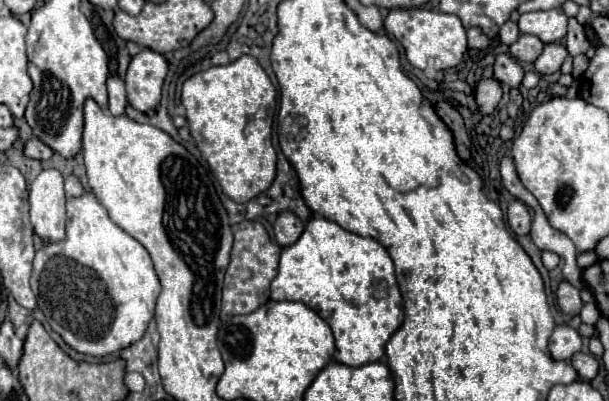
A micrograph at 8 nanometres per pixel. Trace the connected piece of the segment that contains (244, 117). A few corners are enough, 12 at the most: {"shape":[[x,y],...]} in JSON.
{"shape":[[254,57],[182,85],[196,147],[228,197],[276,177],[276,89]]}

